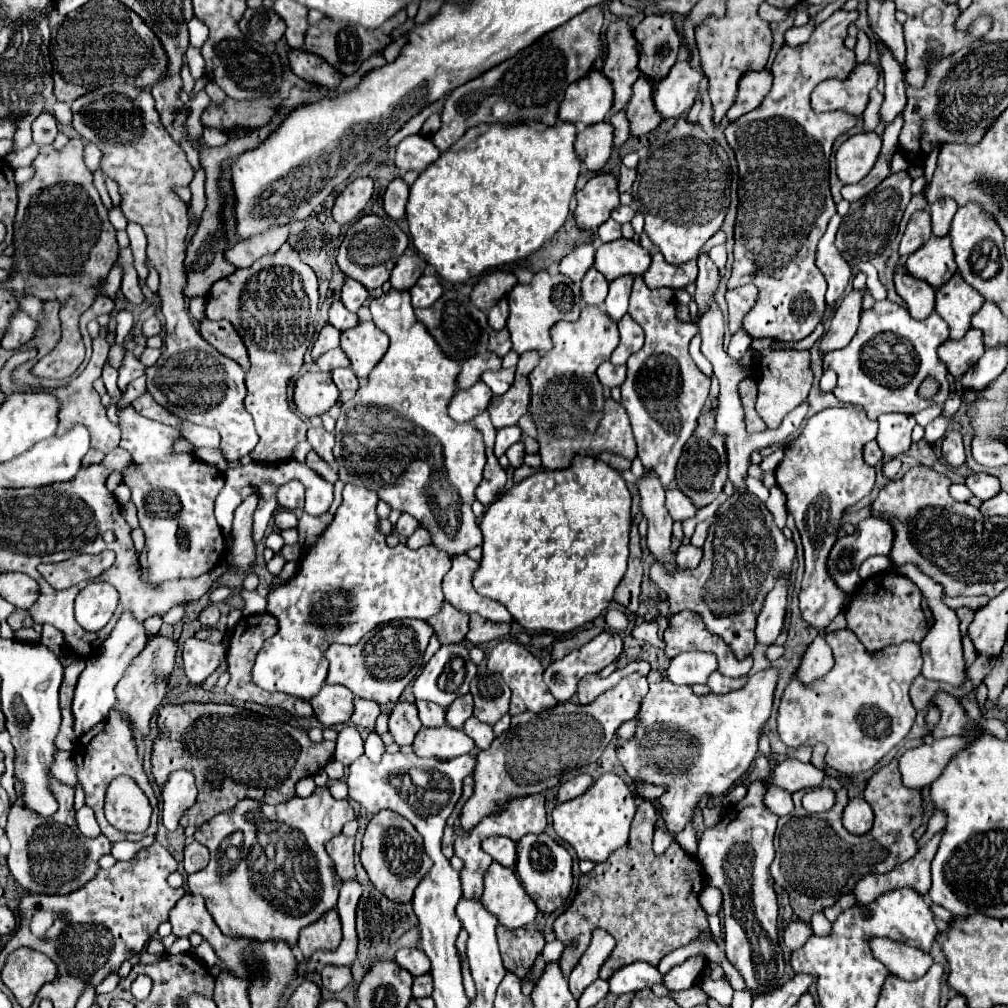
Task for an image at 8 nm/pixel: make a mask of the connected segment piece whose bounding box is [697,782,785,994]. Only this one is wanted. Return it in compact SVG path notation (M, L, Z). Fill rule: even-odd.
M759 782L749 784L747 796L736 806L728 810L727 814L719 820L717 826L707 828L699 838L699 852L697 858L707 874L707 884L715 886L723 894L723 912L725 912L725 952L727 960L739 970L749 990L757 990L759 994L771 992L777 988L777 982L785 974L783 954L779 948L777 938L777 896L773 890L773 878L769 874L769 866L773 862L775 850L773 850L773 834L777 826L777 816L773 816L765 806L763 798L765 788Z

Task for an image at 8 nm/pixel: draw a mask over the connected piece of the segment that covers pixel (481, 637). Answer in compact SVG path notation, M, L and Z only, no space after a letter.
M471 614L469 632L467 632L465 640L471 642L471 644L483 644L483 642L497 640L501 636L507 636L509 630L511 630L509 624L495 624L495 622L481 618L479 614Z

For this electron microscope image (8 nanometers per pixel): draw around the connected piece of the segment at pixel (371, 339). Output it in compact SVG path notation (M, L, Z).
M359 322L341 334L341 348L351 360L351 370L365 378L389 348L389 338L373 322Z

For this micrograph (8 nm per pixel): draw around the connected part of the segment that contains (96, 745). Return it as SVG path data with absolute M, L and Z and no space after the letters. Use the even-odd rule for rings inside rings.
M111 712L103 722L99 722L95 728L91 728L83 738L79 738L75 742L75 748L73 748L73 760L77 762L79 766L79 782L85 790L85 802L87 806L91 806L95 810L95 816L97 816L97 822L101 828L101 832L109 838L109 842L121 842L121 840L131 840L131 842L139 842L147 836L153 836L156 834L159 822L159 808L158 800L153 794L153 788L149 784L149 778L143 770L143 760L139 760L139 750L133 742L133 732L131 728L123 722L123 718L119 716L119 712ZM121 774L127 774L131 778L135 778L135 782L141 786L141 790L147 794L151 806L153 806L153 818L151 818L151 826L147 828L145 834L127 834L127 832L119 832L117 828L113 828L109 822L107 822L104 815L104 799L105 790L109 786L109 782Z

